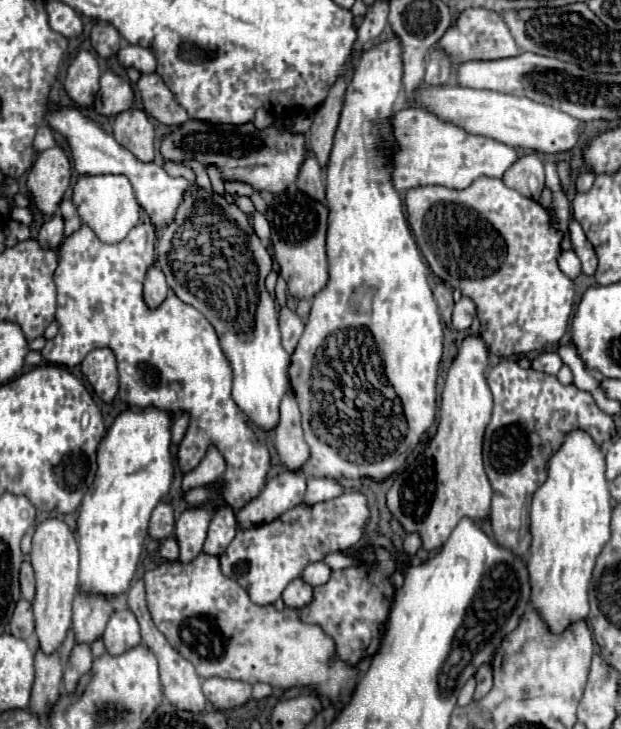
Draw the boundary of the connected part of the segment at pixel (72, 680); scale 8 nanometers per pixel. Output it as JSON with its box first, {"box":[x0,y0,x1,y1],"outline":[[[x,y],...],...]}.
{"box":[63,644,93,694],"outline":[[[75,644],[71,650],[71,656],[69,656],[69,662],[65,664],[65,674],[63,674],[63,686],[65,686],[67,694],[71,694],[77,686],[77,680],[89,672],[91,662],[93,662],[91,646],[89,644]]]}

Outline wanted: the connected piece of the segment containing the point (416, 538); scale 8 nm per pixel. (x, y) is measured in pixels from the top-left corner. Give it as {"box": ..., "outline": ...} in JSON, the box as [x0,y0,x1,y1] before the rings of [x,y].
{"box":[403,532,421,556],"outline":[[[417,532],[409,534],[409,536],[405,538],[405,542],[403,542],[403,548],[405,548],[405,552],[407,552],[409,556],[413,556],[413,554],[421,548],[421,536],[419,536]]]}

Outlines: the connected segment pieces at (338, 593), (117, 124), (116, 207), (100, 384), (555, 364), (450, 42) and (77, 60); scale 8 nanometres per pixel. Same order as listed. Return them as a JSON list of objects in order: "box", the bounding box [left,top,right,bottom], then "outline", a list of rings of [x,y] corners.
[{"box":[299,546,397,666],"outline":[[[375,546],[373,552],[375,562],[363,560],[363,548],[351,554],[357,560],[357,564],[343,570],[331,570],[329,582],[315,586],[313,600],[299,610],[301,620],[321,624],[321,628],[325,628],[329,636],[333,636],[337,644],[337,654],[353,666],[361,658],[377,654],[395,596],[395,586],[391,578],[397,572],[397,566],[385,548]]]},{"box":[113,108,155,162],"outline":[[[129,108],[117,114],[113,122],[113,136],[119,144],[129,148],[129,152],[133,152],[141,162],[153,162],[155,134],[153,124],[149,122],[143,110]]]},{"box":[73,176,139,244],"outline":[[[81,176],[73,186],[73,204],[79,210],[81,220],[97,234],[101,242],[117,244],[139,222],[139,204],[135,200],[131,182],[125,176]]]},{"box":[81,348,119,402],"outline":[[[97,348],[81,362],[81,372],[103,402],[111,402],[119,390],[117,360],[109,348]]]},{"box":[531,352,563,374],"outline":[[[541,352],[531,360],[531,368],[533,370],[547,372],[547,374],[557,374],[561,366],[563,366],[563,362],[561,362],[557,352]]]},{"box":[437,8,519,64],"outline":[[[485,8],[463,10],[463,20],[451,26],[447,34],[437,42],[437,46],[445,48],[449,56],[453,56],[453,64],[459,64],[461,60],[497,60],[519,54],[519,48],[503,18],[497,12],[489,12]]]},{"box":[65,50,99,106],"outline":[[[79,50],[67,68],[65,90],[77,106],[91,106],[99,90],[99,64],[97,58],[87,50]]]}]

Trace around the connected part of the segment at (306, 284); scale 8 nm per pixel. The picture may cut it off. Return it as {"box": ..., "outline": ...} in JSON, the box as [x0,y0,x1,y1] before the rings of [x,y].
{"box":[267,188,327,300],"outline":[[[297,188],[281,196],[273,196],[267,210],[267,220],[271,222],[271,242],[275,258],[279,262],[279,272],[287,282],[289,294],[297,300],[311,300],[327,284],[327,256],[325,256],[325,232],[327,232],[327,206],[317,200],[309,200]]]}

